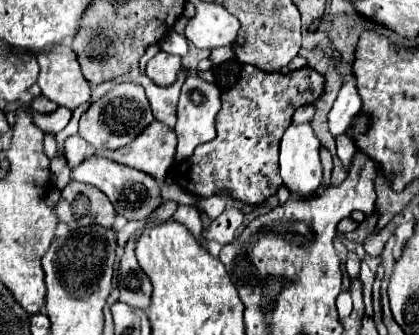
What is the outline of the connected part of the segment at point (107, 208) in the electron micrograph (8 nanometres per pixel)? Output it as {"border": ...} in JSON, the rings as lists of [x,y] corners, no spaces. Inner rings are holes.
{"border":[[[70,180],[60,196],[60,202],[54,210],[58,220],[66,222],[72,230],[78,226],[102,226],[112,228],[116,210],[96,186]]]}

